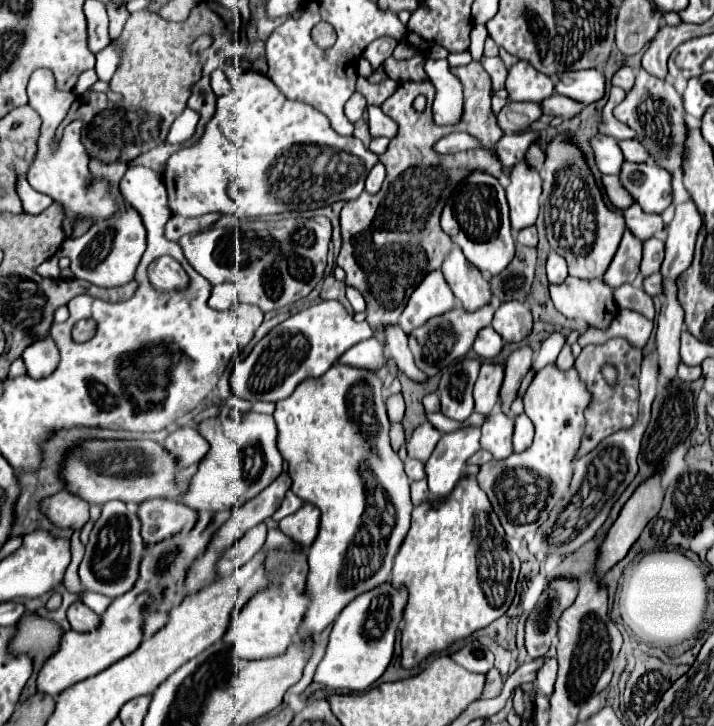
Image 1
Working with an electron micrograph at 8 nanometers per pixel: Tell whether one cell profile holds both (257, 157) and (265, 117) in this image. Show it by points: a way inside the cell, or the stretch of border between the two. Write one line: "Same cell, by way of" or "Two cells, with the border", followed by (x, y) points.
Same cell, by way of (258, 137)

